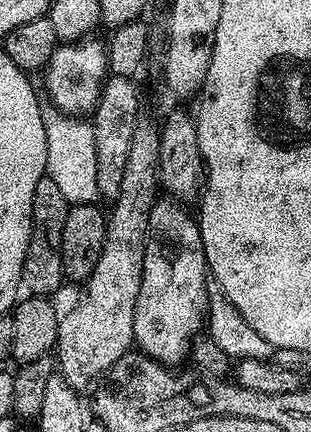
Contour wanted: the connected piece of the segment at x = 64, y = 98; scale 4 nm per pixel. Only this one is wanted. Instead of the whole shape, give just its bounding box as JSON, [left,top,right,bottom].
[44,38,108,118]

